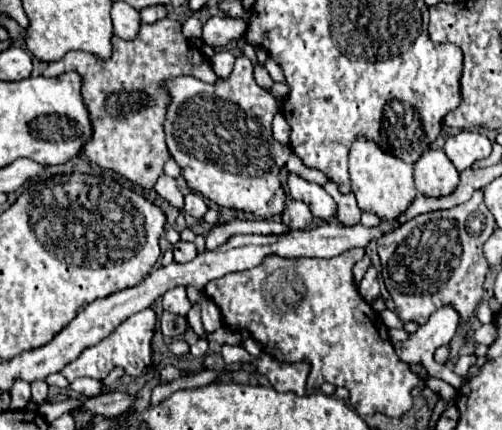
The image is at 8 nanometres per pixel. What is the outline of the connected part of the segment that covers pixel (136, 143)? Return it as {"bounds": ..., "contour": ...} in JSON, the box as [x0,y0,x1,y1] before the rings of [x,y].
{"bounds":[45,19,217,191],"contour":[[[161,19],[157,23],[141,23],[135,39],[125,41],[113,37],[113,57],[101,61],[85,51],[69,51],[63,59],[49,63],[45,77],[75,71],[83,79],[81,97],[91,119],[91,137],[83,145],[81,155],[101,169],[115,171],[133,185],[151,191],[157,177],[163,175],[163,163],[169,159],[163,137],[165,121],[165,91],[161,83],[179,75],[193,75],[205,83],[215,83],[217,75],[201,49],[189,45],[181,33],[181,23]]]}

